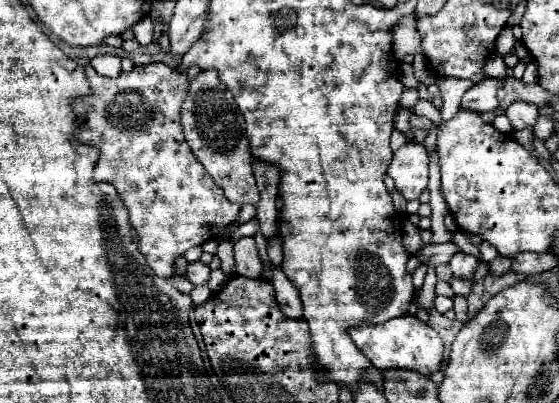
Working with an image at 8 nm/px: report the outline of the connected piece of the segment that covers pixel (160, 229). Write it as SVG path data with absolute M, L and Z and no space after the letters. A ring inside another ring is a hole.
M164 62L134 66L132 72L122 72L118 78L98 76L90 64L86 64L84 70L90 82L90 94L76 98L72 104L78 122L76 138L82 144L96 146L100 150L94 166L94 180L114 184L122 204L128 210L130 224L136 228L138 250L146 256L146 262L156 276L168 278L174 272L174 260L178 256L192 246L202 246L204 242L222 236L224 228L238 222L242 206L226 200L222 188L210 178L186 144L180 124L180 106L190 84L186 74Z

